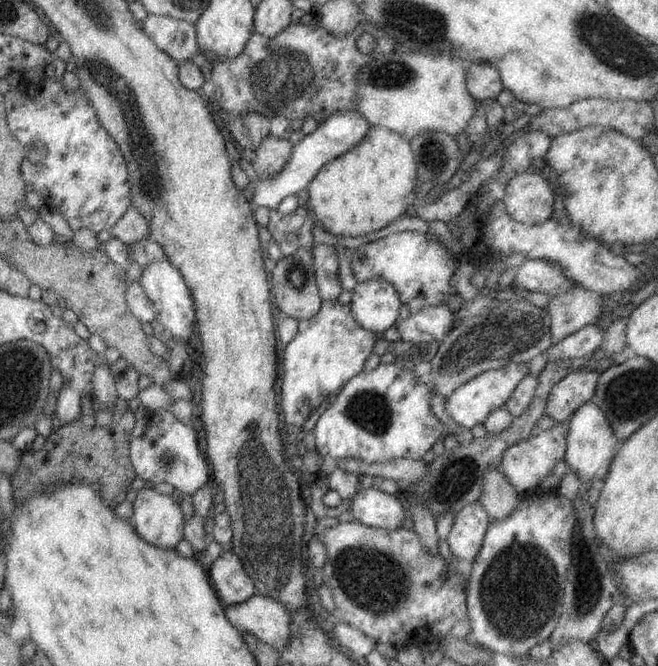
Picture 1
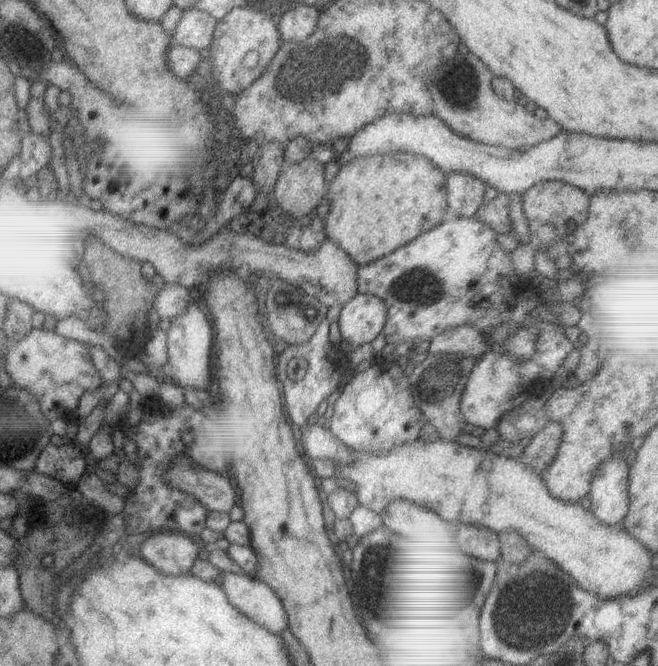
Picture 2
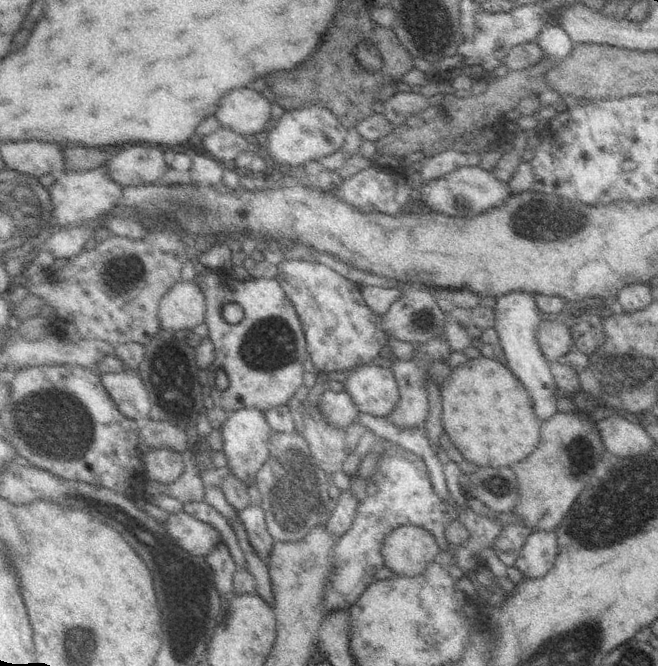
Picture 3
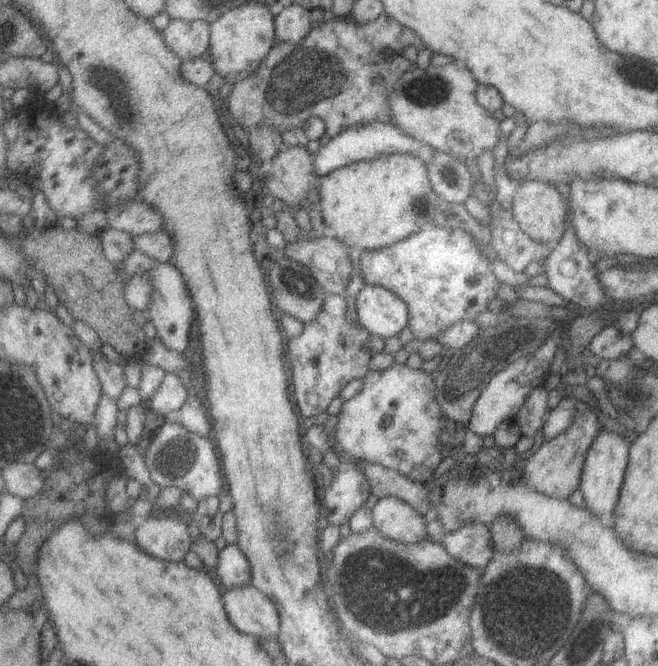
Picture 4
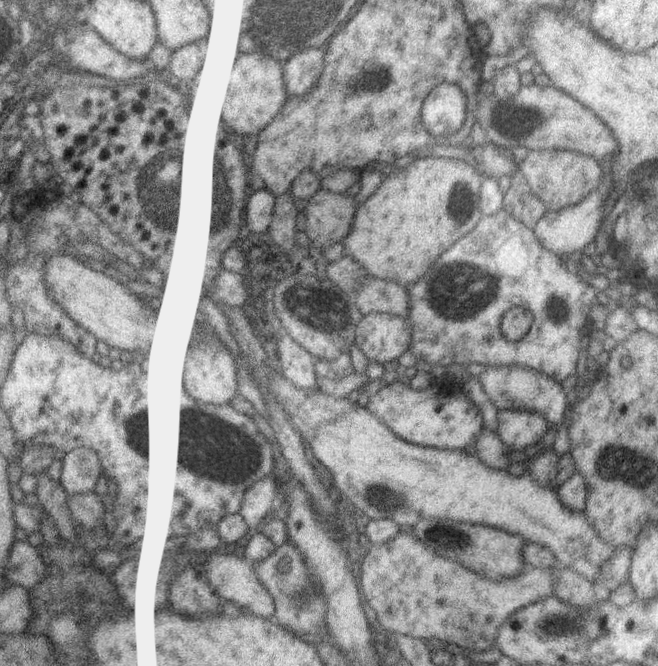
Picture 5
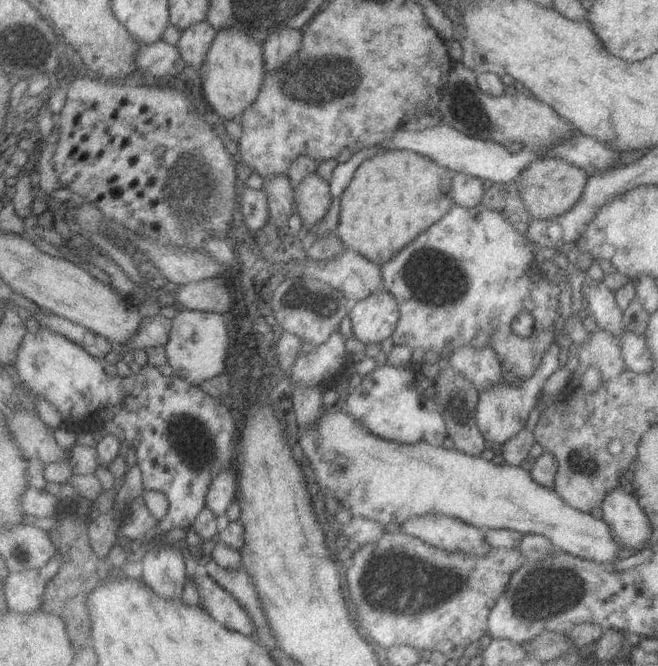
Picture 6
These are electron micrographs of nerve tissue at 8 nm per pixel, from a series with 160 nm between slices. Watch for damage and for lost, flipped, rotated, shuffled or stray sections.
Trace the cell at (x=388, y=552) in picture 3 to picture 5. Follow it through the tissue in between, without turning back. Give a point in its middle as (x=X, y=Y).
(x=559, y=179)

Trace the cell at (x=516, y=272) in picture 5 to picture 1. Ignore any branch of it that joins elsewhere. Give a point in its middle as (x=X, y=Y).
(x=422, y=270)

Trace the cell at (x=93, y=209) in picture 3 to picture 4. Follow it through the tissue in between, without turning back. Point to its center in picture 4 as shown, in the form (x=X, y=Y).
(x=249, y=610)

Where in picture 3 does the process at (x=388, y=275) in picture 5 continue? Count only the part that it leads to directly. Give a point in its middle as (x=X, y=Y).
(x=485, y=410)

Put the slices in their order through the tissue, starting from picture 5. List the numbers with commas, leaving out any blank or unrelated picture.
5, 6, 2, 4, 1, 3

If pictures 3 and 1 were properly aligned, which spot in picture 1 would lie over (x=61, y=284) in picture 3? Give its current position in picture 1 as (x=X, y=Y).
(x=379, y=625)

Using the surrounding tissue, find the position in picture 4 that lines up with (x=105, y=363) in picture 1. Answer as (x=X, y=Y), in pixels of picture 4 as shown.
(x=96, y=366)

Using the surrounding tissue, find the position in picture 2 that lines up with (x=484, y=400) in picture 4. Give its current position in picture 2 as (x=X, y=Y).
(x=465, y=387)

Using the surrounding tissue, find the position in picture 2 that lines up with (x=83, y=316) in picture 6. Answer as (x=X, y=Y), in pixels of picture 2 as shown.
(x=94, y=330)

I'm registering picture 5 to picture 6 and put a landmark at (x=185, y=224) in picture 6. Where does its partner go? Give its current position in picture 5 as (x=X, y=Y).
(x=165, y=214)

